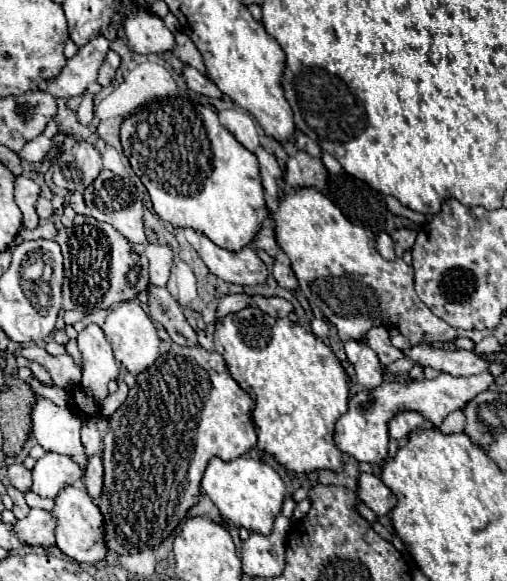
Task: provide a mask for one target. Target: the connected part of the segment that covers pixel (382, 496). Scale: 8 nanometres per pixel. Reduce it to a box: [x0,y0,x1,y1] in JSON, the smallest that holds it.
[359,473,395,517]

